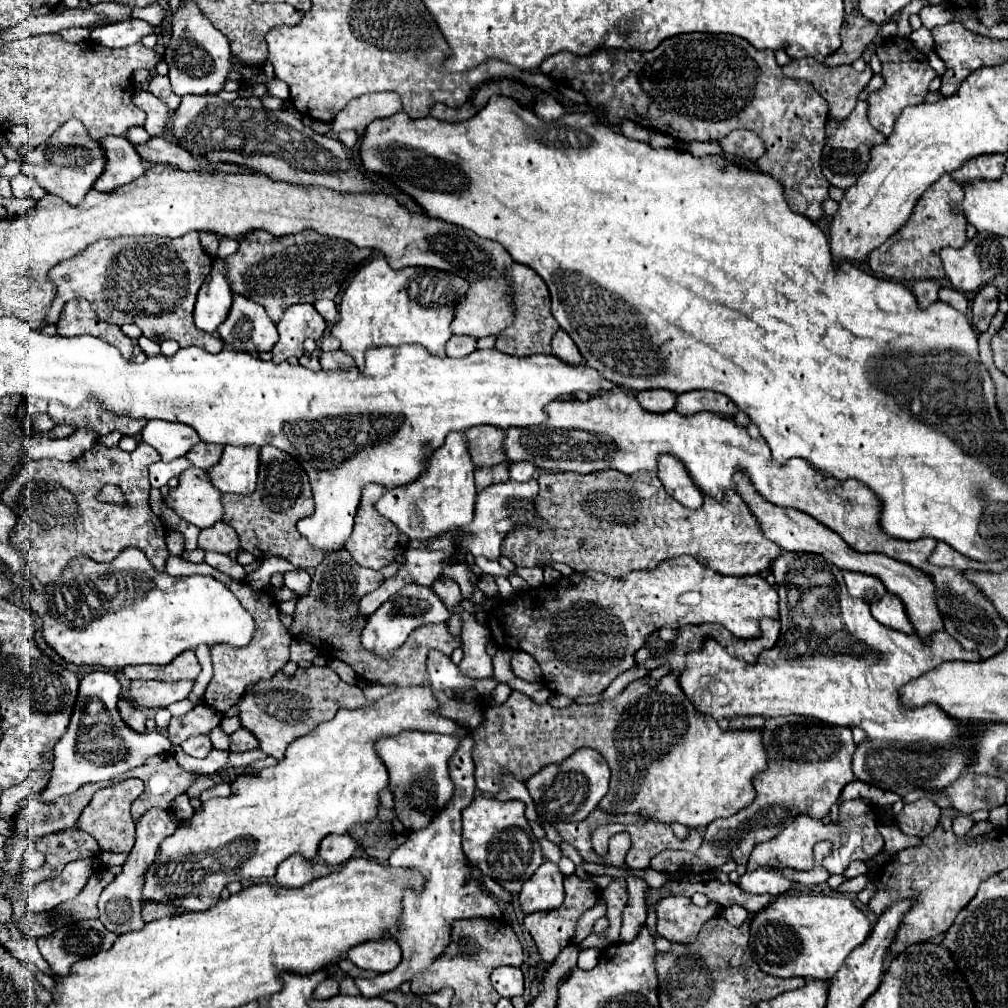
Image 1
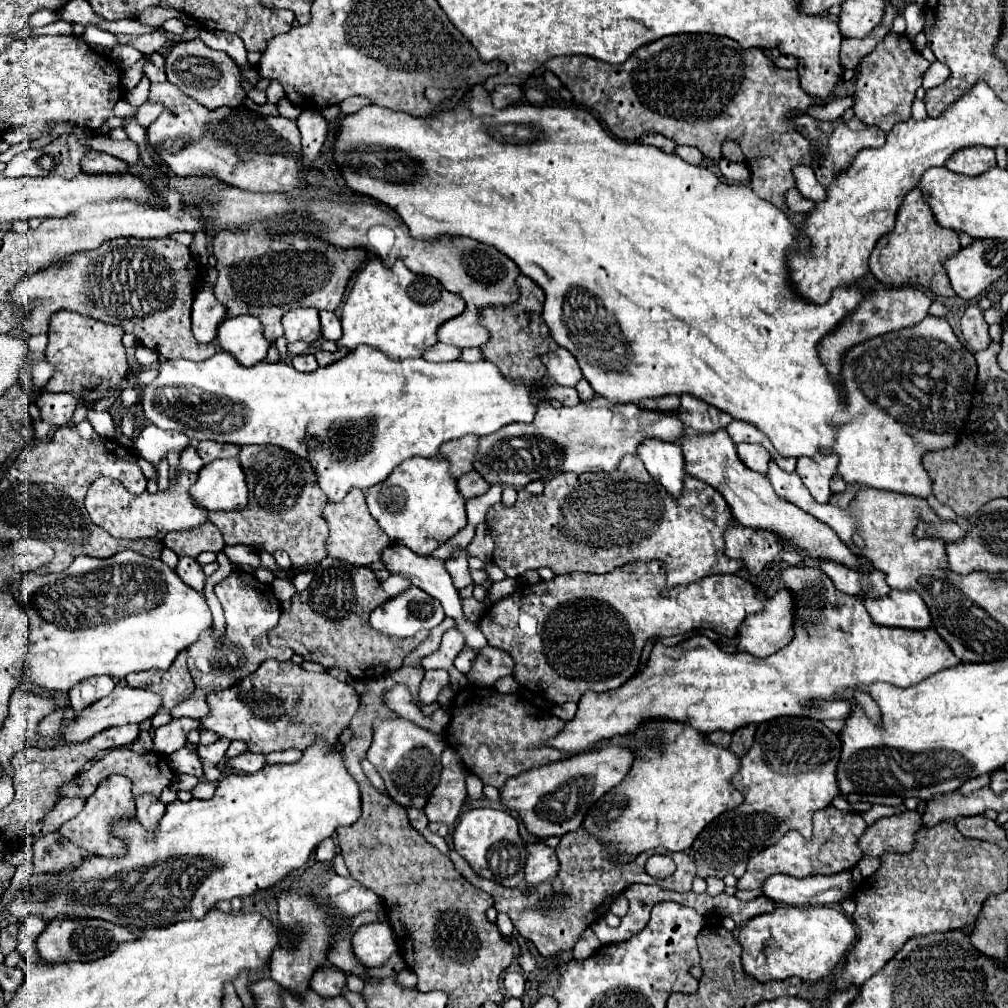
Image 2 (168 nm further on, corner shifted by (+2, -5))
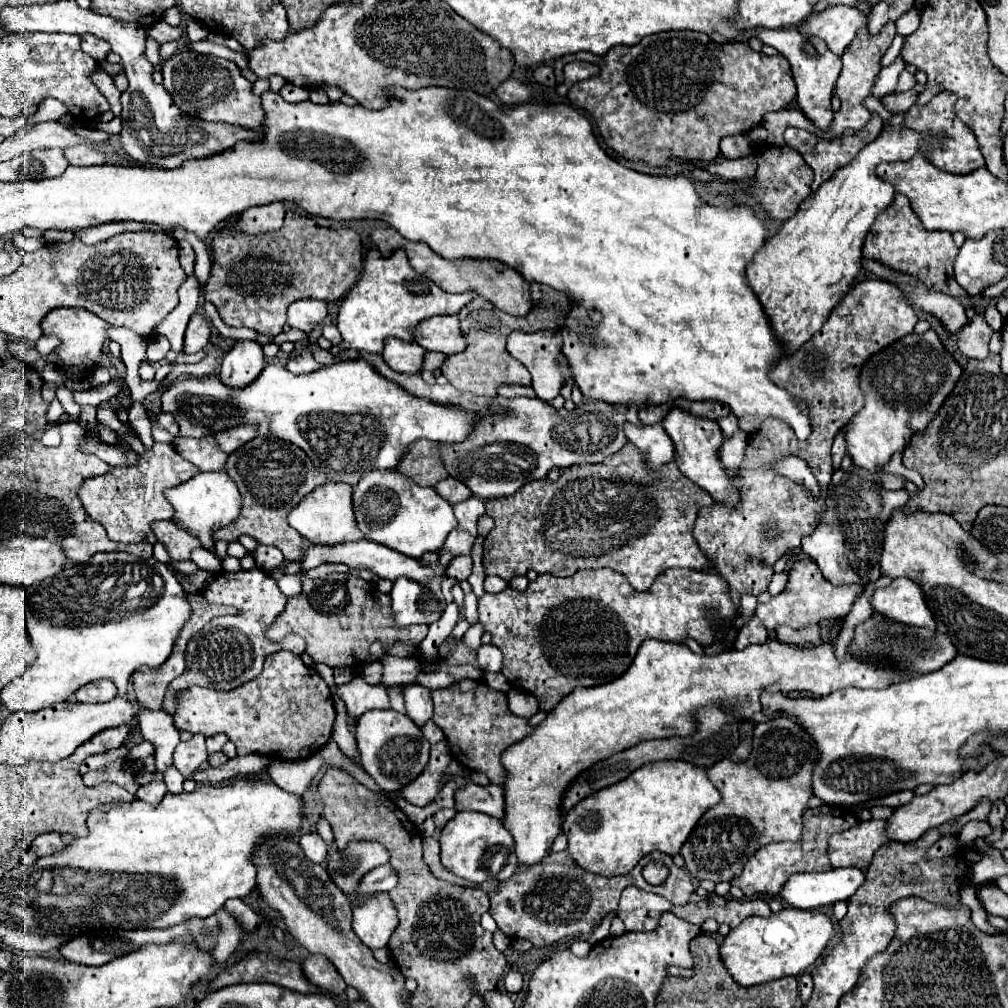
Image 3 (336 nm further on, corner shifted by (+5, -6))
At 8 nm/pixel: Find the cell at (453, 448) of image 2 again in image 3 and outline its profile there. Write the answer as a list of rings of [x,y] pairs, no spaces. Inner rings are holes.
[[[426,439],[410,443],[408,453],[402,457],[396,471],[406,473],[406,477],[414,479],[420,487],[434,487],[440,479],[448,477],[438,455],[438,443]]]

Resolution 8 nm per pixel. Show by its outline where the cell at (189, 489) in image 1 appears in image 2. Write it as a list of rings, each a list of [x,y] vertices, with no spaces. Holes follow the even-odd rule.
[[[179,472],[177,482],[169,486],[167,492],[157,492],[157,494],[143,492],[139,496],[133,496],[125,490],[125,486],[119,480],[97,478],[85,496],[85,508],[91,520],[97,526],[105,528],[113,538],[127,538],[127,540],[159,538],[161,540],[171,530],[189,530],[207,522],[207,510],[203,506],[197,506],[197,502],[189,498],[189,488],[195,480],[197,474]]]

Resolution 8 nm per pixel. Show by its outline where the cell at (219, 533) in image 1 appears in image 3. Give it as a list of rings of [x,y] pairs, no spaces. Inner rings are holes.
[[[158,521],[152,523],[152,531],[156,535],[156,539],[166,547],[168,555],[176,561],[186,561],[190,559],[192,549],[200,547],[198,539],[194,539],[192,535],[188,535],[186,531],[174,527],[172,521]]]

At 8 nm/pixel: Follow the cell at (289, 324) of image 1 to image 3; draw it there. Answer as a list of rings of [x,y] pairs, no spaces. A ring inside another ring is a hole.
[[[300,299],[288,307],[288,323],[292,329],[310,333],[314,327],[322,325],[328,315],[328,305],[320,299]]]

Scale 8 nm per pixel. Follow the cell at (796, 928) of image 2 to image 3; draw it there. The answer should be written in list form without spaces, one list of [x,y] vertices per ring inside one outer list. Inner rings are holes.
[[[786,907],[770,917],[744,919],[720,945],[720,959],[732,979],[740,985],[762,985],[788,975],[802,975],[822,955],[834,935],[830,917],[820,911]]]

